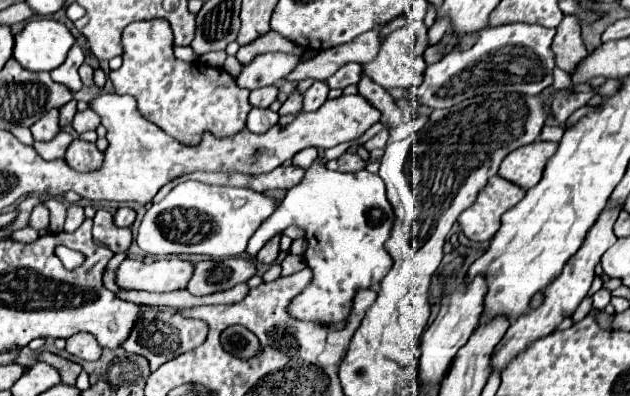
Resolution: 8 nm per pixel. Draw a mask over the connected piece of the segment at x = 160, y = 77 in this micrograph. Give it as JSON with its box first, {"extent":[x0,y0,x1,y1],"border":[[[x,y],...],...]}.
{"extent":[109,20,253,140],"border":[[[141,20],[133,22],[123,32],[123,66],[111,70],[109,80],[117,94],[131,94],[137,100],[137,110],[143,118],[163,128],[177,140],[197,140],[203,130],[217,136],[239,132],[247,114],[253,110],[249,104],[249,90],[239,88],[237,78],[223,68],[211,68],[201,62],[183,62],[173,54],[173,30],[167,20]]]}

